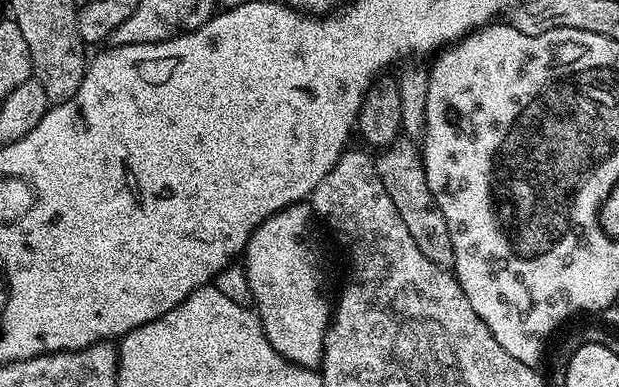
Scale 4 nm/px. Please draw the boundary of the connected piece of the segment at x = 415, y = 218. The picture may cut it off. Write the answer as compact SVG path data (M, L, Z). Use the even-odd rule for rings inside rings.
M407 137L395 139L391 145L383 148L375 156L378 177L382 177L382 185L394 201L400 216L406 221L410 235L418 241L418 247L434 265L445 269L454 264L454 245L450 245L450 229L446 229L446 217L442 217L442 209L438 209L438 201L426 181L424 156L421 148Z

